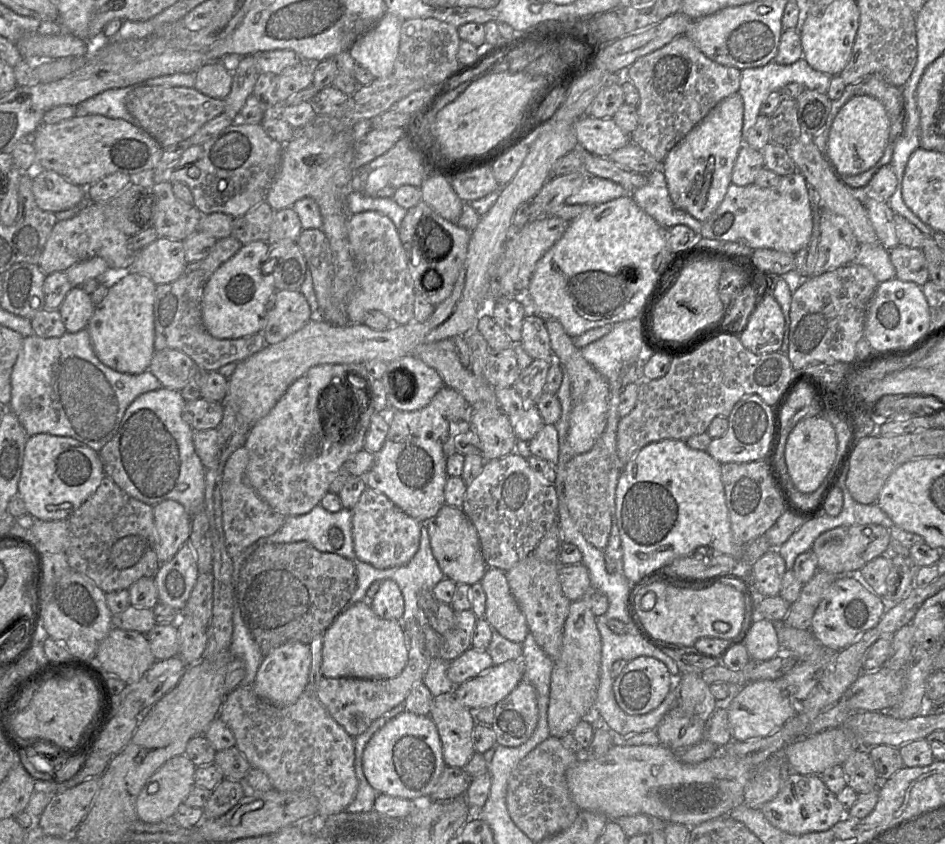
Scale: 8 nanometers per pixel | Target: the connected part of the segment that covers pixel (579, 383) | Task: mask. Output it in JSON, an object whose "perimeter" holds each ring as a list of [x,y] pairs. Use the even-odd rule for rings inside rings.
{"perimeter":[[[553,318],[545,319],[549,333],[551,349],[555,360],[570,377],[571,412],[567,442],[574,455],[590,451],[600,439],[607,423],[609,400],[609,385],[600,374],[582,355],[581,349],[573,344],[562,324]]]}

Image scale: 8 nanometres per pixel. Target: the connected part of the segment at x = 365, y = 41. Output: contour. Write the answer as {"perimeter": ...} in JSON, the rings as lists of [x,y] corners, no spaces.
{"perimeter":[[[387,12],[379,23],[362,35],[349,52],[356,63],[365,66],[377,78],[385,78],[394,72],[399,53],[403,20]]]}

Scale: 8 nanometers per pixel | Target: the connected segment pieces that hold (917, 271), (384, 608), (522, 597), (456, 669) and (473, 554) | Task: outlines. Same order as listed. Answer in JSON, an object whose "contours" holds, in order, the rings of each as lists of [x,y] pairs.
{"contours":[[[[898,245],[889,250],[889,258],[897,279],[913,282],[920,287],[929,281],[927,263],[921,249]]],[[[383,580],[375,596],[368,601],[379,617],[387,620],[402,620],[404,615],[404,597],[394,580]]],[[[530,554],[506,572],[511,592],[525,615],[529,632],[553,661],[561,653],[564,625],[571,604],[561,588],[558,577],[560,566],[558,562],[543,562]]],[[[470,647],[448,664],[446,673],[449,680],[457,686],[484,673],[493,665],[487,650],[477,650]]],[[[445,504],[437,515],[425,524],[428,527],[432,553],[445,578],[451,579],[457,585],[473,585],[481,582],[487,570],[487,564],[482,555],[477,530],[463,510]]]]}

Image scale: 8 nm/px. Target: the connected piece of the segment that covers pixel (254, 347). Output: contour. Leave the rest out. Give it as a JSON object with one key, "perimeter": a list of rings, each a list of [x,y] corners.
{"perimeter":[[[234,236],[217,240],[203,259],[188,263],[182,274],[173,282],[156,285],[154,301],[154,349],[176,349],[189,356],[207,372],[218,371],[228,363],[238,363],[259,352],[266,344],[262,332],[237,339],[217,339],[210,335],[202,321],[202,295],[211,275],[234,256],[242,244]]]}

